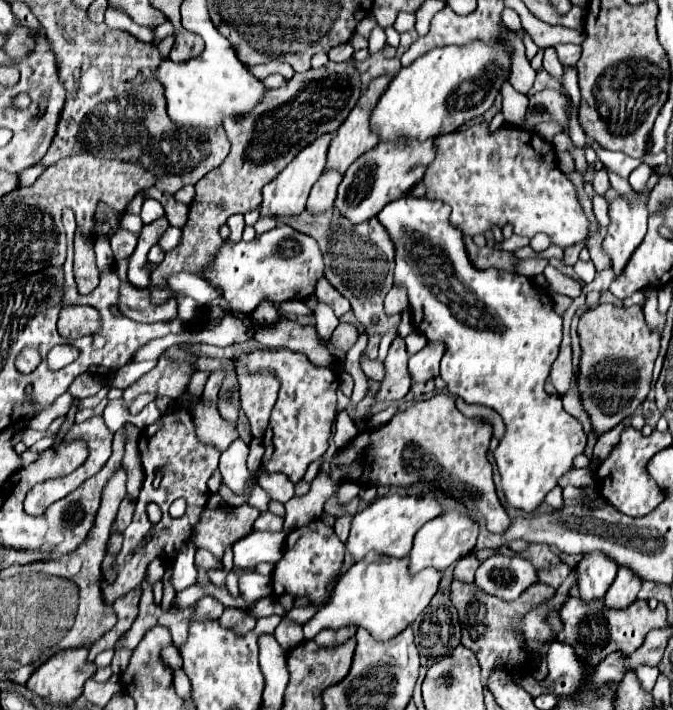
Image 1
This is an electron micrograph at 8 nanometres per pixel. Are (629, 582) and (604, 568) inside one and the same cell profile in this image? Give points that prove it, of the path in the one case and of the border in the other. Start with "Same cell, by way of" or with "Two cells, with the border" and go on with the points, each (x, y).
Two cells, with the border (602, 600), (605, 598), (606, 592), (608, 592), (608, 590), (610, 589), (612, 582), (614, 582), (614, 580), (616, 579), (619, 566)

